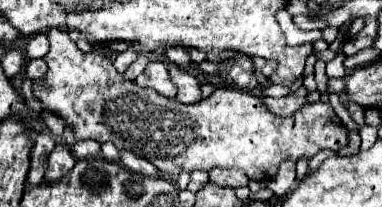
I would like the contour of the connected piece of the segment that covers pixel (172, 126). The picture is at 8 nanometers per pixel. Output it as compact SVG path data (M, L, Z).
M52 30L52 32L50 32L50 52L48 52L42 60L46 62L48 72L46 72L42 78L38 78L38 80L32 82L32 92L34 92L34 96L42 102L42 108L44 108L46 112L52 112L52 114L56 114L58 118L62 118L64 124L66 124L66 128L72 130L72 134L74 134L76 140L86 140L86 138L94 138L94 140L98 140L98 142L108 142L108 140L110 140L118 150L130 150L130 152L134 152L134 154L140 154L142 158L148 158L162 174L180 174L180 172L212 170L212 168L226 168L226 170L236 168L236 170L246 172L246 176L248 176L250 180L258 180L258 182L264 182L264 180L266 180L266 182L268 182L268 180L272 180L272 178L278 174L278 168L280 168L280 164L282 164L284 160L290 160L290 158L292 158L292 160L300 160L300 158L304 158L304 156L306 156L306 158L312 158L312 156L318 154L322 148L330 148L330 150L338 152L338 150L340 150L342 146L346 146L346 142L348 142L348 130L344 128L344 124L340 122L340 118L338 118L338 122L336 122L336 114L334 114L334 110L332 110L330 104L322 104L322 102L308 104L308 106L302 106L300 110L296 110L296 114L280 118L280 116L274 116L272 112L268 112L266 106L262 104L262 100L260 100L258 96L254 96L254 94L250 94L250 92L244 92L244 90L238 90L238 88L216 88L216 90L212 92L212 96L202 98L202 100L196 102L196 104L180 104L180 102L176 102L174 98L166 98L166 96L156 94L156 90L148 90L148 88L136 86L136 82L124 80L124 76L122 76L120 72L116 72L116 68L112 66L112 62L110 62L104 54L100 54L100 52L82 52L82 50L68 38L68 34L58 32L58 30Z

